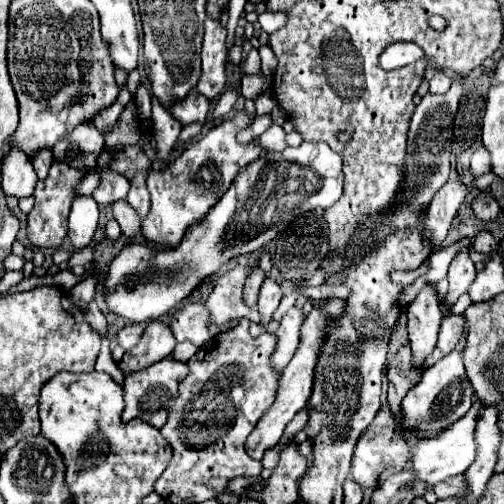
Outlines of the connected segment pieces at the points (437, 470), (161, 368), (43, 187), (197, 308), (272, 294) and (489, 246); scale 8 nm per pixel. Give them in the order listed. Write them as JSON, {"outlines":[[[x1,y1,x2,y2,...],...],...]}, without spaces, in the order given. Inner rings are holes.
{"outlines":[[[475,398,471,410,457,424,453,424,453,428,447,428,445,432,441,432,441,436,417,440,417,444,413,448,413,454,411,454,411,462,413,462,411,468,417,474,417,478,421,482,425,482,429,488,433,488,437,482,441,482,441,480,445,480,449,476,463,474,465,468,469,468,469,464,475,460,475,444,473,444,475,416,479,416,481,408,483,408,481,400]],[[167,356,149,368,125,374,125,382,123,382,123,386,125,386,125,410,123,410,121,420,129,422,133,418,141,418,143,422,147,422,151,426,161,428,167,420,169,410,175,404,177,386,187,376,187,372,189,370,183,362,177,362,177,360,173,360,173,356]],[[55,162,49,170,49,176,45,180,41,180,35,188,35,206,29,214,29,222,27,222,27,238,31,246,37,248,59,248,63,238,67,236,67,216,71,210,71,202,73,202,73,188,81,182,83,174,75,168,71,168,69,164,63,162]],[[203,302,185,304,171,316,169,326,177,342,189,340,197,346,203,346,205,342,209,342,213,336,219,334,219,326,209,324,209,312]],[[265,280,265,284,261,286,261,292,259,292,259,302,257,302,257,310,261,314,259,326,267,326,273,320,273,312,277,310,281,298,283,298,283,292,281,292,279,284,275,280]],[[481,230,475,238,473,238,473,248,477,252,485,252,485,254,491,254,495,248,497,248,497,240,493,238,491,232,487,230]]]}

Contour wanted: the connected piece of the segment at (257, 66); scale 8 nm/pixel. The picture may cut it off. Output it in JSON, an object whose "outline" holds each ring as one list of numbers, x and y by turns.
{"outline":[[255,48,247,54,245,62,241,64,241,70,243,70,245,74,259,74,259,72,261,72,261,60,259,60,259,52,257,52]]}

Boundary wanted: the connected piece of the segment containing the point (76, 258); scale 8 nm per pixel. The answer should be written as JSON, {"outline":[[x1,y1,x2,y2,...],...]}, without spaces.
{"outline":[[91,247,85,248,85,250,81,250,81,252,75,252,73,254,73,266,85,266,85,264,89,264,89,262,93,261,94,249]]}

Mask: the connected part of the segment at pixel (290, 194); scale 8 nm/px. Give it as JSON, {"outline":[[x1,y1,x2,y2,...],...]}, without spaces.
{"outline":[[303,142,297,148,285,148,283,152,271,152,265,158,253,160,253,164,241,168,237,180,233,180,225,196,207,212,205,220,189,226,177,248,153,250,149,244,135,242,113,258,103,280,109,312,137,324,147,324,169,314,175,304,189,298,225,262,261,250,295,216,317,208,327,210,337,202,341,192,341,156,325,142]]}

